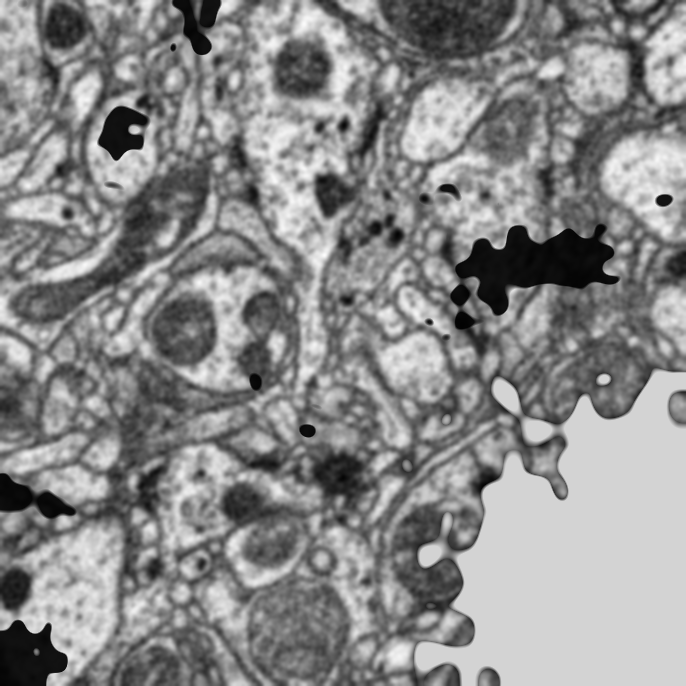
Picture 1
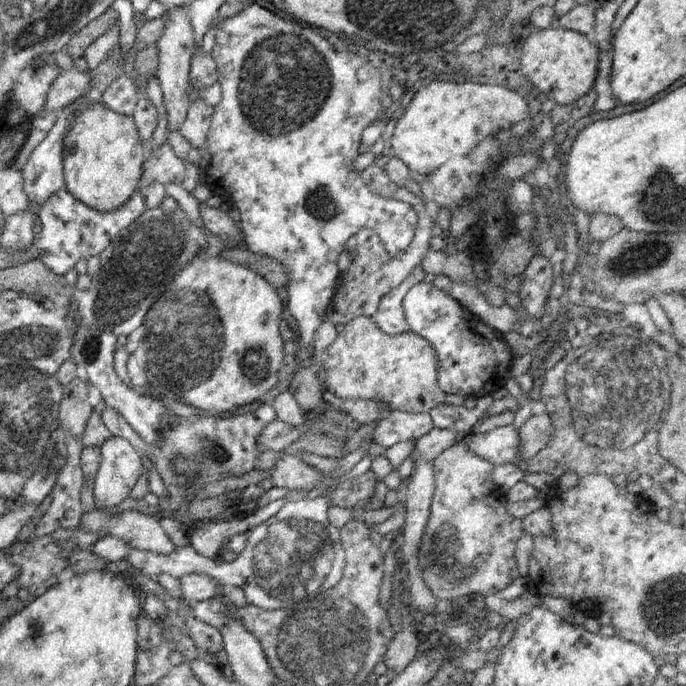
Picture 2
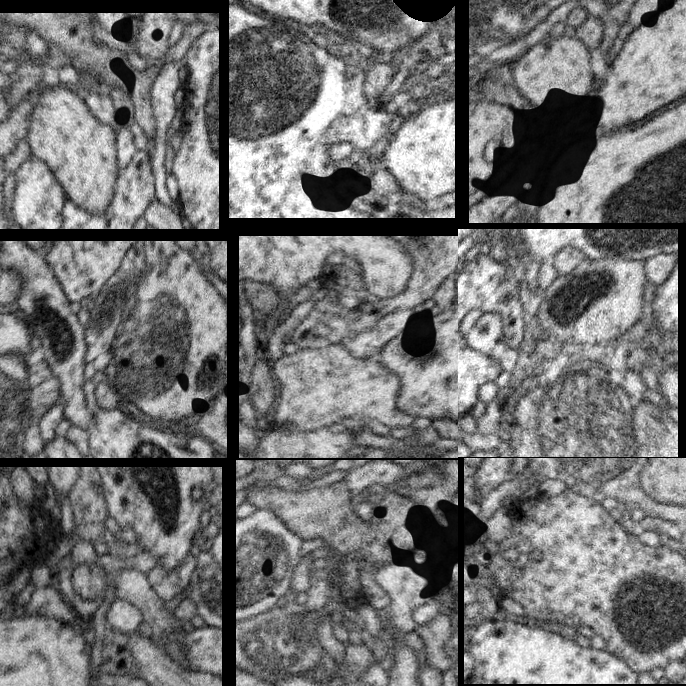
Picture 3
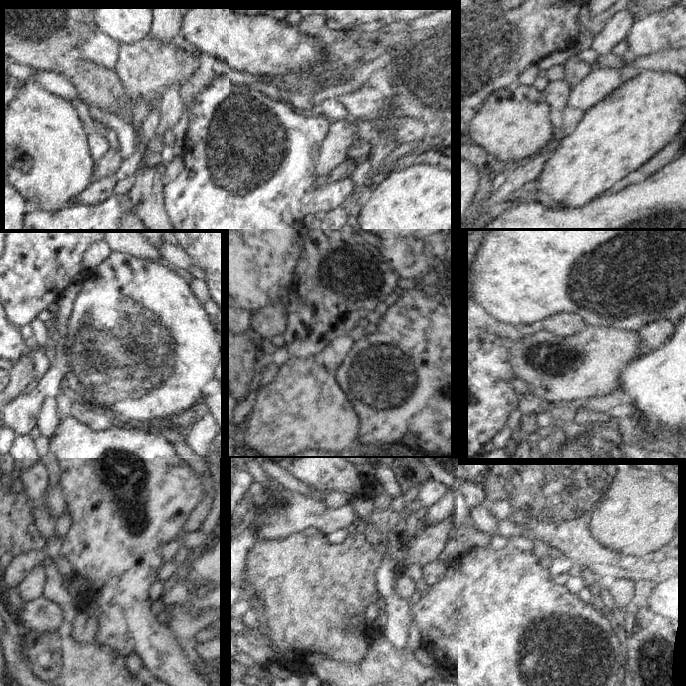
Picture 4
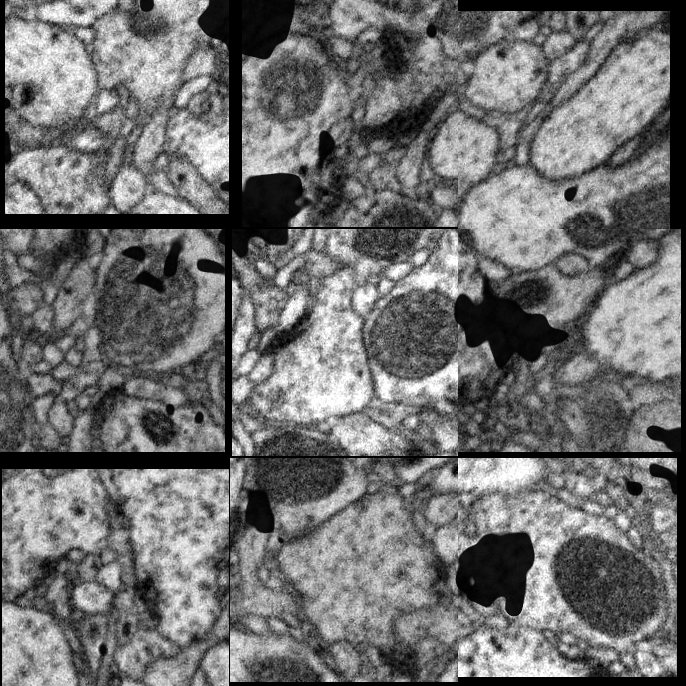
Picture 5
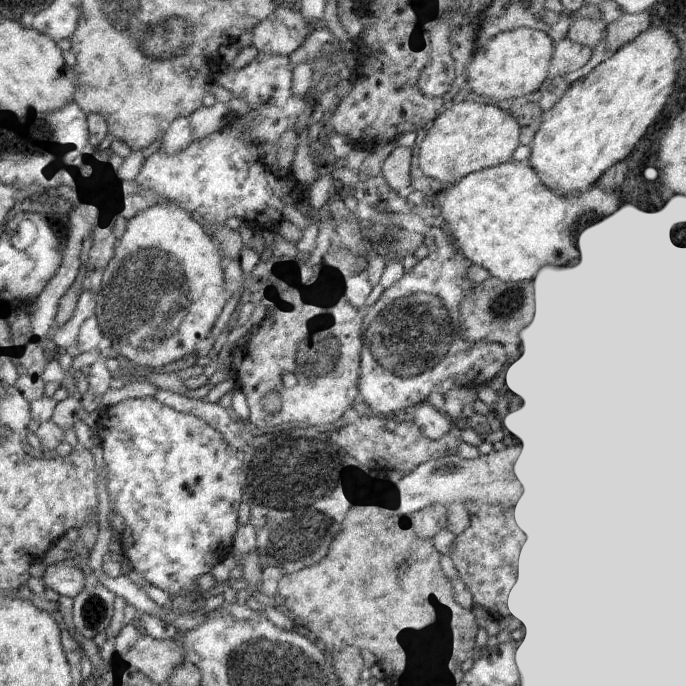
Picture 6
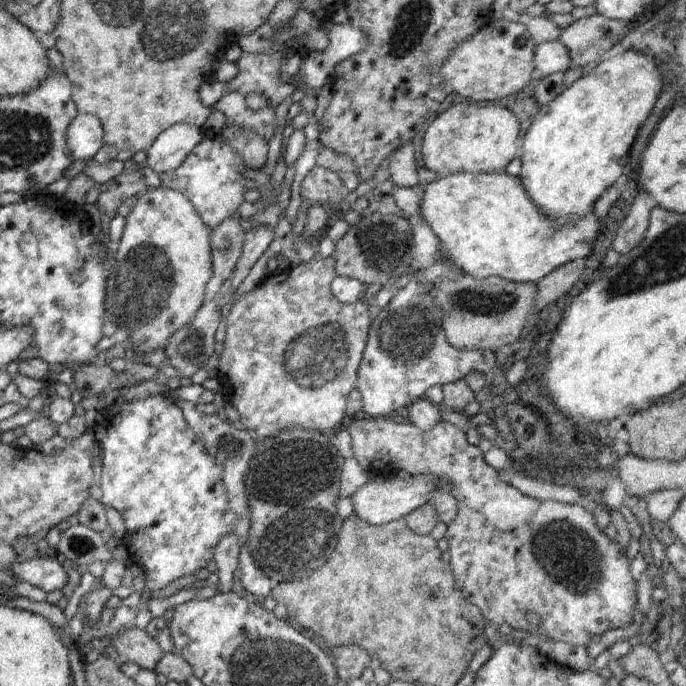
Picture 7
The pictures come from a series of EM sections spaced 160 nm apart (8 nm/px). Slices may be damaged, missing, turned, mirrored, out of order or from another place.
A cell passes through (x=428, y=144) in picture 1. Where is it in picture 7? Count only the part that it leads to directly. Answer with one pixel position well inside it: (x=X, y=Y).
(x=463, y=139)

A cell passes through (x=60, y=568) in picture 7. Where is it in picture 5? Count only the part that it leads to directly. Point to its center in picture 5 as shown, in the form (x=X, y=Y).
(x=87, y=598)

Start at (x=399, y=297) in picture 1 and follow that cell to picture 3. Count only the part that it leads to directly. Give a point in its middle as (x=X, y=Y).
(x=450, y=380)

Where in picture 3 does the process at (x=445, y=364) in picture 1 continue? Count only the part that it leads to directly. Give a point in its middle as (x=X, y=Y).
(x=325, y=386)

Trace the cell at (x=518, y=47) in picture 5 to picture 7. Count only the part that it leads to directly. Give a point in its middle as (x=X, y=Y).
(x=498, y=62)

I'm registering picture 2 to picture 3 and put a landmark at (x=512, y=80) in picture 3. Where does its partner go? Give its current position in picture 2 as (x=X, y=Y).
(x=510, y=63)

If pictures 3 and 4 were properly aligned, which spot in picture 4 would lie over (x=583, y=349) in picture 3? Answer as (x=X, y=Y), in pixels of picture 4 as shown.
(x=590, y=404)

